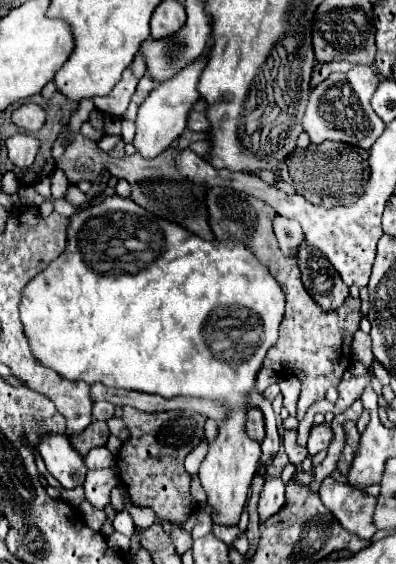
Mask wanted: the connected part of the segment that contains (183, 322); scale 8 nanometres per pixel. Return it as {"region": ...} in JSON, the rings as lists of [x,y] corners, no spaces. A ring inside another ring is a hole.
{"region":[[[118,194],[104,198],[100,204],[90,206],[88,210],[82,210],[74,216],[68,218],[68,228],[66,228],[66,250],[52,262],[48,264],[46,270],[42,270],[28,286],[24,288],[22,302],[20,302],[20,320],[24,324],[24,334],[28,336],[30,350],[36,358],[38,364],[52,368],[66,380],[82,380],[86,384],[96,384],[102,382],[104,386],[110,388],[124,388],[124,390],[138,390],[138,392],[148,392],[148,394],[158,394],[164,398],[172,396],[196,396],[196,398],[210,398],[210,400],[222,400],[230,404],[230,414],[228,420],[220,426],[216,440],[210,444],[210,450],[200,466],[200,484],[206,490],[208,496],[208,506],[212,510],[212,524],[220,526],[236,526],[240,520],[240,514],[244,510],[246,498],[248,498],[248,488],[252,482],[252,476],[256,472],[258,460],[260,460],[260,444],[252,438],[246,436],[244,432],[244,416],[246,416],[246,396],[254,390],[256,384],[256,372],[262,366],[262,360],[266,352],[276,344],[278,340],[278,330],[280,322],[284,316],[284,292],[280,284],[274,280],[274,276],[248,252],[248,248],[242,248],[240,242],[232,244],[222,244],[222,242],[208,242],[200,240],[198,236],[192,236],[184,228],[176,228],[176,224],[168,224],[166,220],[146,216],[144,210],[132,202],[130,198],[120,198]]]}

